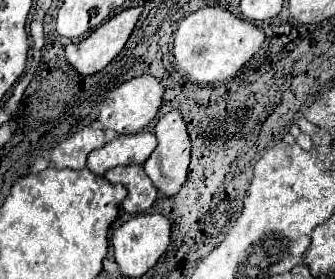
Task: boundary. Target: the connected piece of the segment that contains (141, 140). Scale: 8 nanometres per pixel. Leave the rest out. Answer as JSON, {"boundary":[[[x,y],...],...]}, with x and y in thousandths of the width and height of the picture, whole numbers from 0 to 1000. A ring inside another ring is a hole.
{"boundary":[[[409,473],[379,487],[349,487],[337,509],[260,559],[260,602],[284,624],[313,624],[349,595],[427,588],[451,545],[469,530],[469,495],[451,473]]]}

